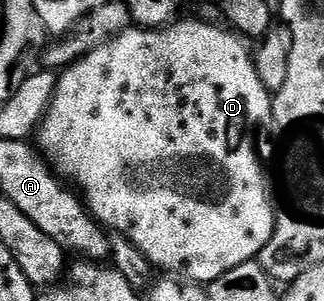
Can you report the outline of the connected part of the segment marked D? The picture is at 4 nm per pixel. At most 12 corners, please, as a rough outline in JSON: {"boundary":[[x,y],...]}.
{"boundary":[[223,25],[129,28],[38,150],[193,284],[274,232],[272,116]]}

